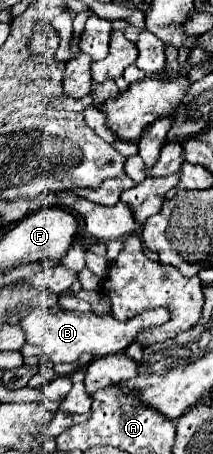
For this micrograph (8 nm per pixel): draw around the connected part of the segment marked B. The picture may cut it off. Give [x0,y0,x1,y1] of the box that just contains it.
[22,307,170,364]

